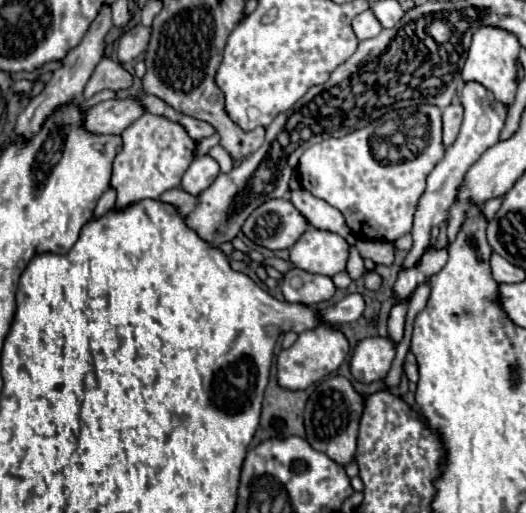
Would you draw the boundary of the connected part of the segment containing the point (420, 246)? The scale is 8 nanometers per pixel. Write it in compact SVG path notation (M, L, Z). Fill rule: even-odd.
M477 82L463 84L461 102L463 102L463 108L465 108L463 126L461 126L461 132L459 132L455 144L445 150L443 160L433 168L433 172L427 178L427 188L425 188L423 196L419 198L419 204L417 204L417 210L415 210L415 220L413 220L413 230L411 230L413 248L409 250L409 254L405 256L403 266L401 266L405 270L417 266L423 252L431 246L431 228L441 224L447 218L447 212L449 212L451 204L455 202L455 198L457 198L459 186L461 186L467 170L479 160L479 156L487 148L491 148L493 144L499 142L499 132L501 132L503 122L507 118L507 108L503 104L499 104L493 98L493 94L489 90L485 90L481 84L477 84Z

